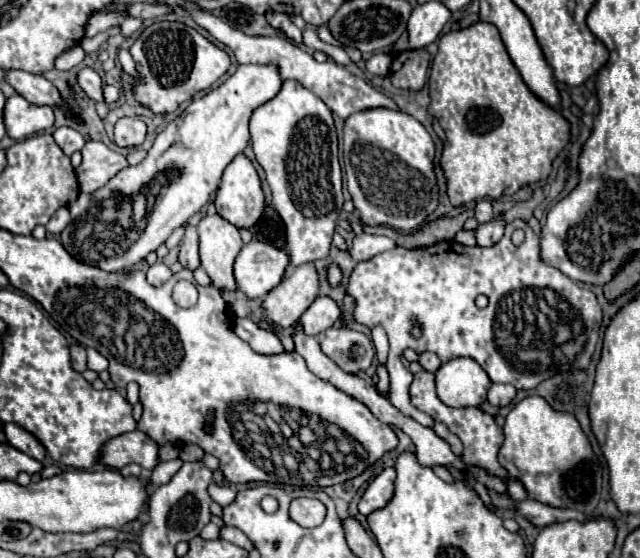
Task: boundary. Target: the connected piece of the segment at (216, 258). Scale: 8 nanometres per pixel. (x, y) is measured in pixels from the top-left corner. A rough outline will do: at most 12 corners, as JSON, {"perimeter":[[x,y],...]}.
{"perimeter":[[216,213],[198,223],[202,269],[236,289],[238,229]]}

